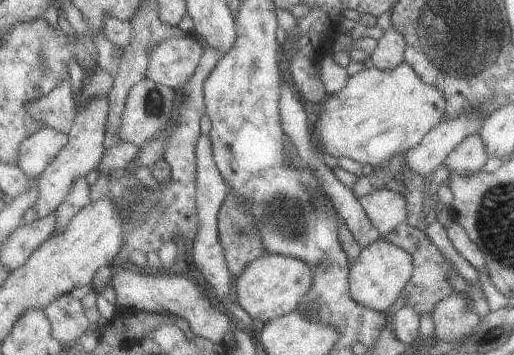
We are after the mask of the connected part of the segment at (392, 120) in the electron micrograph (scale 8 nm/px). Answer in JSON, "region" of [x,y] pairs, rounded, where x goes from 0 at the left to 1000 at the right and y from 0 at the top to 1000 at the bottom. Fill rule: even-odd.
{"region":[[[782,172],[767,194],[708,194],[679,217],[669,251],[625,290],[626,313],[613,352],[613,394],[638,437],[652,445],[675,442],[700,462],[716,462],[724,473],[739,468],[770,437],[790,434],[802,414],[809,414],[833,375],[868,324],[868,273],[852,245],[825,234],[802,183]]]}

